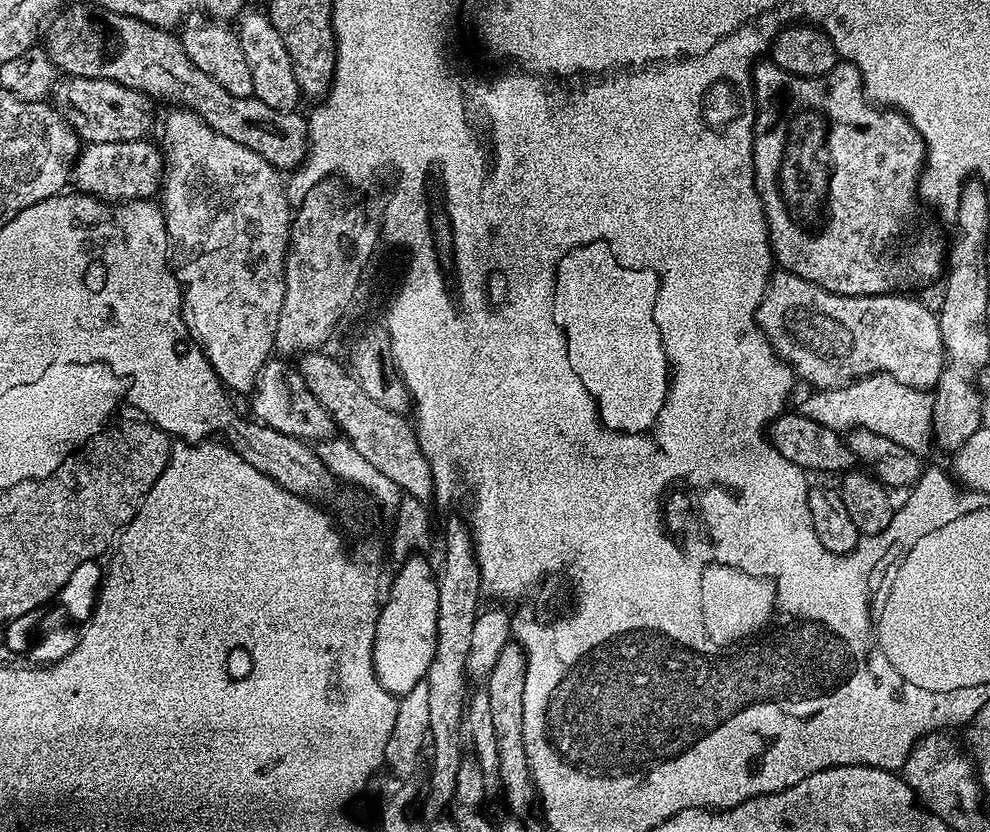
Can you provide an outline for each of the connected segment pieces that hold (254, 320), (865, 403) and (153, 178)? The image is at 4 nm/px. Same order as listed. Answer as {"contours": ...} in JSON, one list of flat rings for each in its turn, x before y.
{"contours":[[[187,106,173,108,176,109,164,120,162,144,172,144,174,150,184,156,198,156,196,162,202,162,202,164,226,164,228,160,224,160,224,158,234,156,234,174,242,174,240,178,236,178,238,184,248,186,248,182,250,182,250,190,246,190,246,196,250,196,250,212,252,212,250,224,254,228,252,230,254,232,254,238,252,238,254,260,234,262,234,266,238,264,236,266,238,274,236,272,232,274,232,270,230,270,230,272,224,272,222,276,216,276,216,278,212,276,210,280,206,280,206,284,192,284,190,292,182,292,184,321,193,342,203,350,204,357,210,362,210,366,218,374,220,383,229,393,244,392,244,394,248,394,255,386,255,376,263,364,273,355,276,346,278,314,282,310,282,302,284,301,284,263,288,257,288,239,292,236,294,208,288,203,286,180,279,168,266,162,266,158,262,158,262,154,254,154,254,150,242,146,242,142,234,142,234,138,226,138,226,134,220,134,218,130,211,128,191,108]],[[873,372,836,388,811,391,798,410,828,429,839,432,856,428,870,430,902,444,919,456,926,455,932,448,933,395,925,389,906,386,885,372]],[[151,139,136,141,102,142,88,144,77,156,74,165,74,184,81,193,99,196,101,200,109,202,123,202,125,200,151,200,161,191,164,178,164,153,159,147,151,144]]]}

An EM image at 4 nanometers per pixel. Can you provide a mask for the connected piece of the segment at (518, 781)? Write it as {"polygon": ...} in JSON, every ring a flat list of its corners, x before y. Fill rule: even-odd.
{"polygon":[[509,642,498,655,494,668,486,677,490,698,491,721,494,722,498,746,498,766,504,800,516,812,528,812,538,800,536,783,532,781,532,766,526,758,526,738,522,730,522,694,526,688,528,658,519,643]]}

